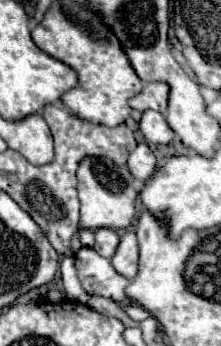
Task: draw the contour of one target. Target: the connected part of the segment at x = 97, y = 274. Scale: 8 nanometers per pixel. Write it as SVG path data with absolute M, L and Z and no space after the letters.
M83 247L75 255L75 267L81 285L89 295L109 297L115 303L133 303L125 297L125 287L129 285L129 279L119 275L113 269L111 261L101 257L95 249Z

